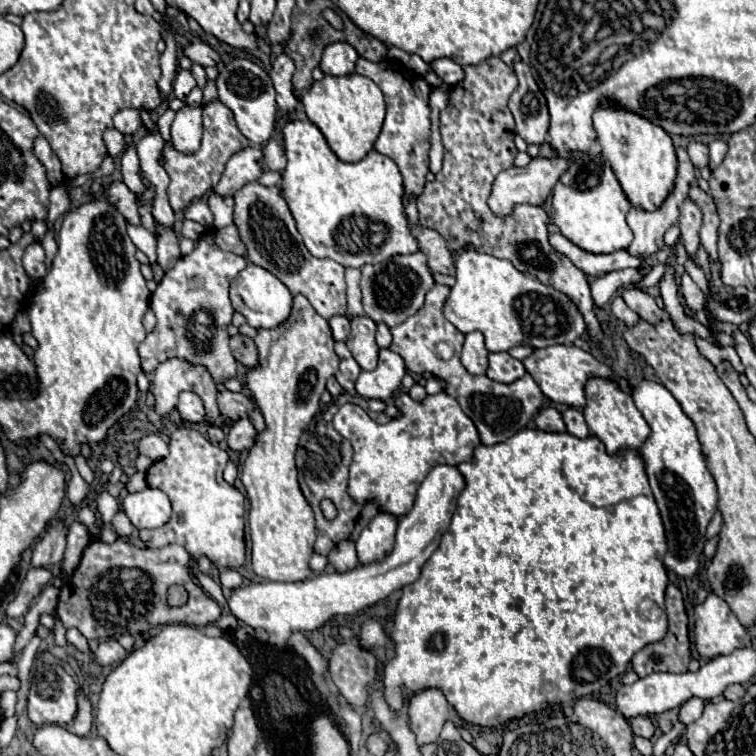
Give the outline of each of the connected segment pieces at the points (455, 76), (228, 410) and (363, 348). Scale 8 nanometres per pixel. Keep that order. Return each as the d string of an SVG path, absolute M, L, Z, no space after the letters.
M439 58L439 60L433 60L431 64L431 70L445 82L445 84L455 84L455 82L459 82L461 78L463 78L463 68L457 64L457 62L453 62L453 60L449 60L449 58Z
M221 390L217 394L217 404L221 414L227 416L227 422L233 422L241 416L251 414L251 402L243 392L231 392L231 390Z
M351 316L351 334L345 340L345 344L363 370L375 370L379 362L375 330L377 324L369 316Z

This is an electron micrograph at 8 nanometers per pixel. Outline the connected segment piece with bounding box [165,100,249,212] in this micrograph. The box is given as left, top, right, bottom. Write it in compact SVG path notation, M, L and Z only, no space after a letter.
M219 100L205 104L203 106L203 142L199 152L193 156L185 156L177 152L171 144L165 144L165 170L171 178L167 196L173 212L181 212L193 198L205 196L219 182L227 160L245 146L249 146L249 140L239 132L233 112Z

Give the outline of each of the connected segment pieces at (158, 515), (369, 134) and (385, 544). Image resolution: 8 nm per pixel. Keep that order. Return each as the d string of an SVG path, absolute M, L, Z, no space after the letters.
M147 488L143 492L129 494L123 502L123 512L129 520L141 528L159 528L171 518L171 500L163 490Z
M361 74L325 76L303 94L301 104L309 120L323 132L329 148L343 162L359 162L365 158L381 132L385 120L385 100L381 88Z
M379 512L361 532L357 540L357 554L361 564L371 564L387 556L395 544L397 516L391 512Z

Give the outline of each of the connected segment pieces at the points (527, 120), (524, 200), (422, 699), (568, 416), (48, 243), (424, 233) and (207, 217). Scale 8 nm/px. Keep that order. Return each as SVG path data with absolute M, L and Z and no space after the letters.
M517 60L513 64L513 70L519 78L519 88L509 98L509 110L515 116L517 134L527 144L543 144L549 134L549 110L543 92L539 92L539 86L531 74L529 64Z
M555 156L555 158L533 158L525 168L509 168L503 170L493 184L493 192L489 196L489 206L497 216L507 216L511 214L511 208L515 204L537 204L541 206L553 192L553 186L557 184L559 176L569 168L569 158L563 156Z
M425 688L411 696L409 718L419 744L429 744L439 738L439 732L449 716L449 702L439 688Z
M567 408L561 416L563 416L563 422L567 426L567 432L575 432L575 436L589 436L589 428L585 424L585 418L583 418L581 410Z
M51 228L51 230L47 230L47 234L45 234L45 238L43 238L43 248L45 248L45 254L47 254L47 258L45 258L45 264L47 264L47 268L51 268L51 264L53 264L53 258L55 258L55 254L57 254L57 242L55 242L55 228Z
M421 228L415 234L415 238L421 246L421 252L427 256L427 262L431 264L431 272L455 276L455 270L457 270L455 268L455 256L439 232L435 232L431 228Z
M193 200L185 210L185 220L193 220L203 224L207 230L213 230L213 216L205 200Z

